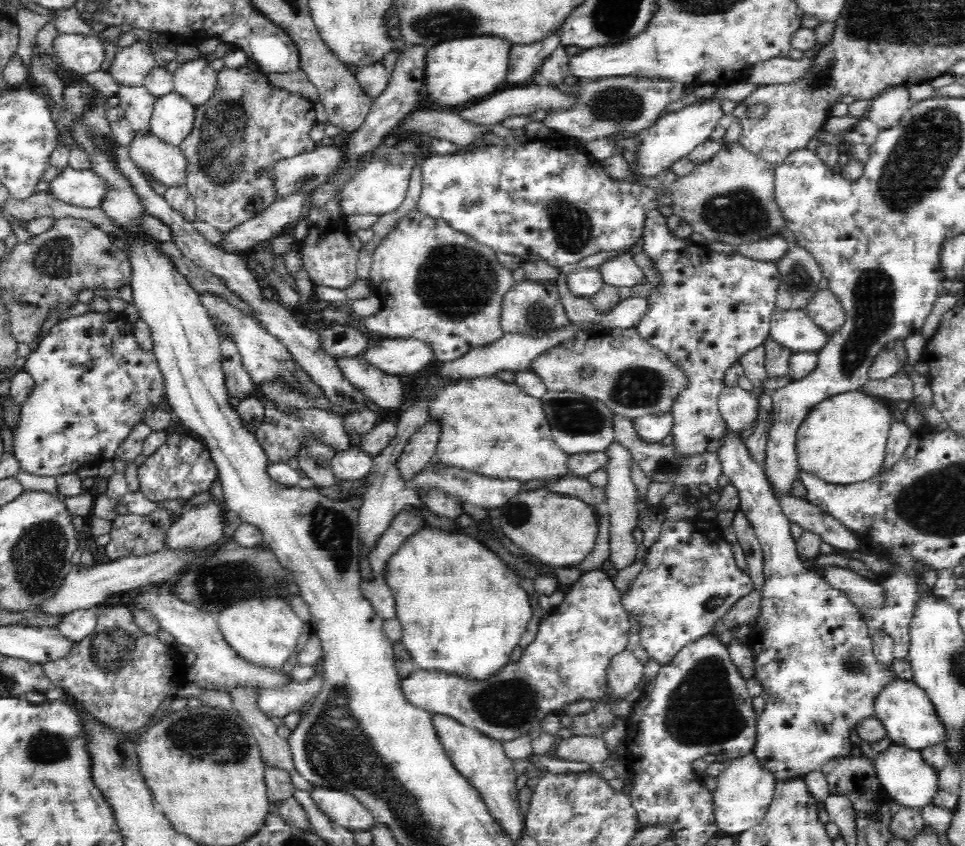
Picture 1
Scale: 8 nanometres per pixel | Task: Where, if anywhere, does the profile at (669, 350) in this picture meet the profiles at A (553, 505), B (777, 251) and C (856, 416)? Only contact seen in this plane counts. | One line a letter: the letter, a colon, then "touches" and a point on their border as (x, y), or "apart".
A: apart
B: touches (754, 258)
C: apart

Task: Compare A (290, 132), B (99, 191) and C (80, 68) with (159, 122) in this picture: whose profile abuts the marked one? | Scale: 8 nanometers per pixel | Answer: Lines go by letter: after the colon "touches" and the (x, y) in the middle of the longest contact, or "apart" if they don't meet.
A: touches (191, 128)
B: apart
C: apart

